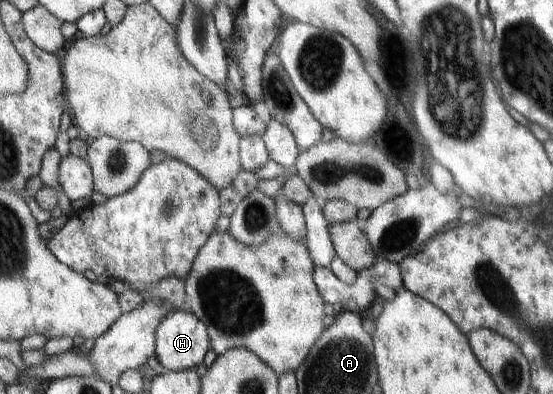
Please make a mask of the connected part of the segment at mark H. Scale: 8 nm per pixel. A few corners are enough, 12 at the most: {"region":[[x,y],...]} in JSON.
{"region":[[173,309],[156,355],[171,372],[199,367],[212,337],[192,311]]}

